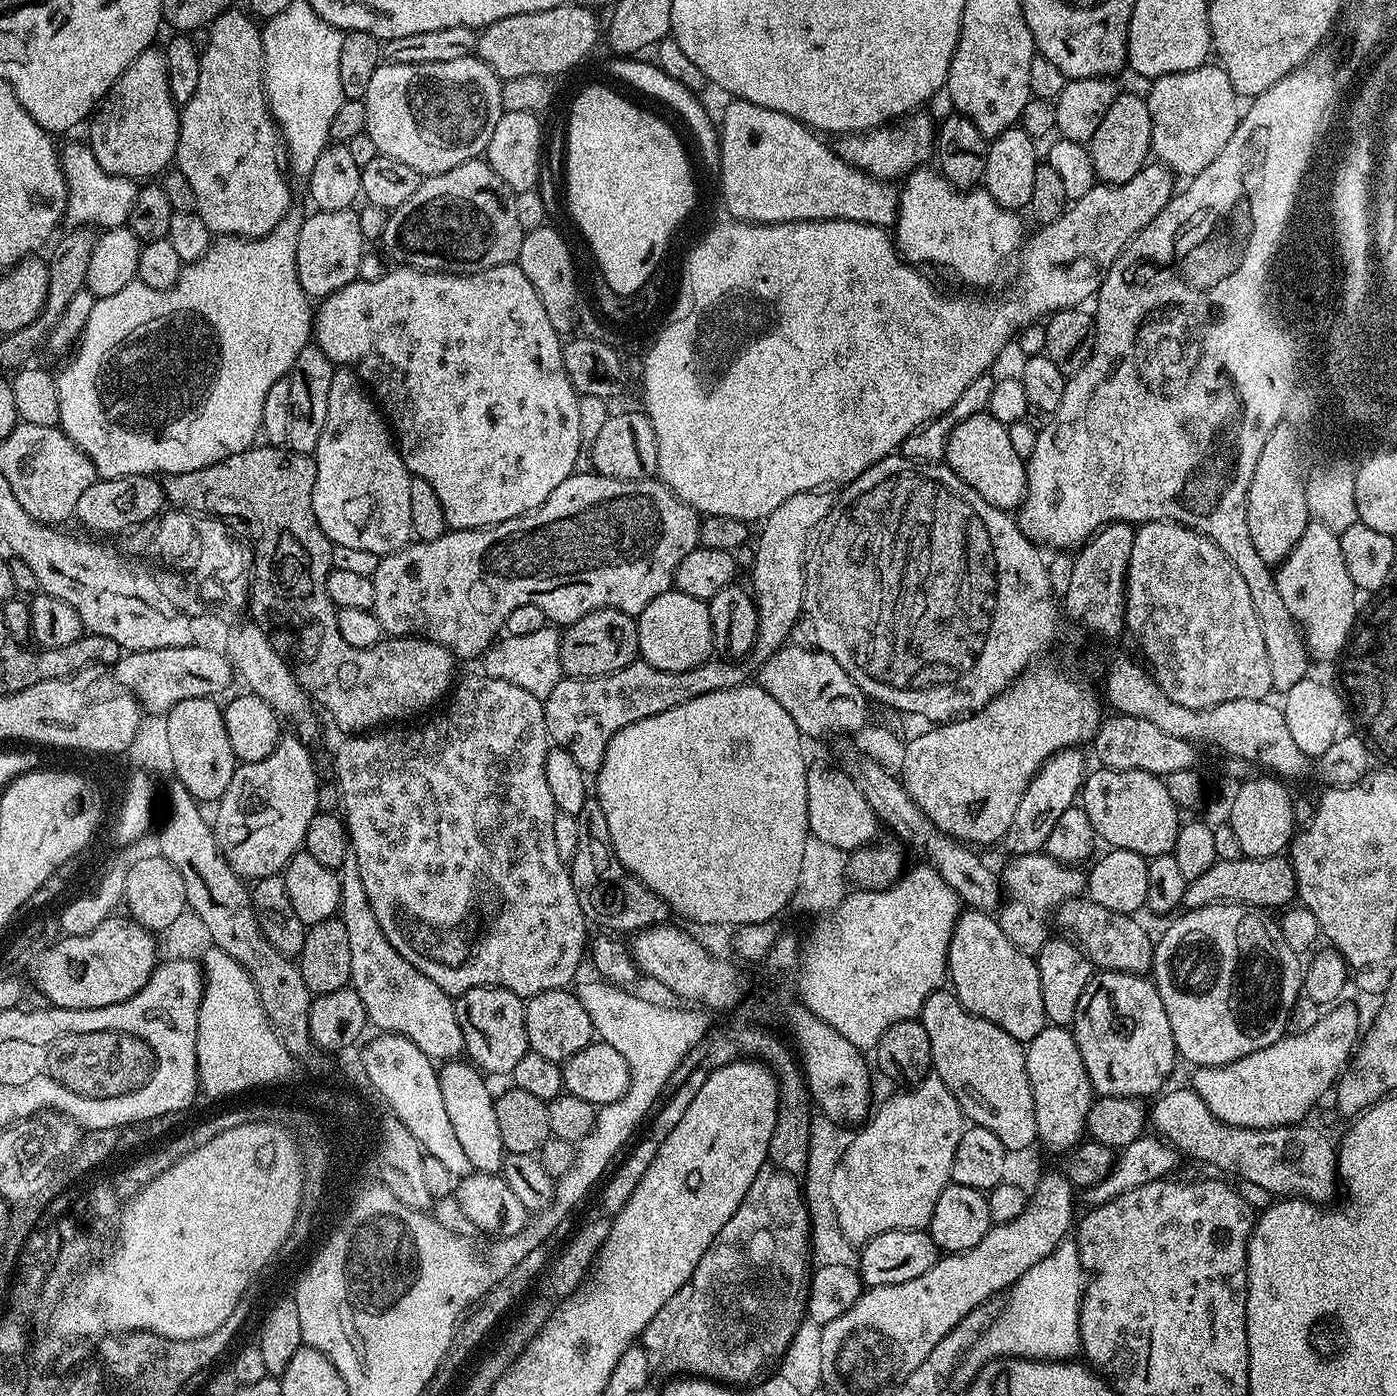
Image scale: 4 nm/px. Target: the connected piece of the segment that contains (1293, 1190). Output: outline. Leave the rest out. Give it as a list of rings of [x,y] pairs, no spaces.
[[[1191,1086],[1171,1088],[1155,1101],[1156,1105],[1151,1105],[1150,1124],[1151,1127],[1156,1127],[1155,1135],[1171,1145],[1181,1157],[1189,1156],[1190,1159],[1201,1160],[1220,1172],[1240,1176],[1241,1181],[1262,1186],[1276,1198],[1296,1197],[1321,1206],[1331,1201],[1328,1199],[1335,1194],[1336,1188],[1338,1189],[1338,1148],[1335,1143],[1328,1141],[1328,1136],[1322,1129],[1311,1128],[1308,1122],[1283,1124],[1280,1128],[1235,1128],[1223,1124],[1217,1116],[1210,1114],[1210,1106],[1206,1106],[1206,1102]]]

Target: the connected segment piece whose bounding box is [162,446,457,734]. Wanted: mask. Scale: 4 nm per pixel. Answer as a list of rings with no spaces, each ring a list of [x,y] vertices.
[[[253,446],[245,452],[230,454],[202,470],[165,475],[162,480],[165,501],[173,509],[187,510],[193,514],[204,514],[211,510],[220,518],[227,517],[227,512],[232,516],[244,516],[245,522],[256,528],[256,553],[253,551],[250,556],[251,580],[246,608],[252,611],[251,619],[259,624],[276,648],[286,653],[292,673],[305,695],[319,711],[321,708],[336,723],[338,731],[344,732],[340,734],[367,734],[381,726],[411,721],[408,720],[411,716],[427,708],[435,709],[449,695],[454,684],[452,671],[457,661],[452,651],[419,636],[389,639],[388,648],[355,648],[346,642],[346,638],[342,638],[332,599],[330,594],[324,592],[324,581],[333,569],[334,545],[318,526],[318,518],[314,518],[312,509],[315,459],[302,452],[293,452],[287,446],[260,447]]]

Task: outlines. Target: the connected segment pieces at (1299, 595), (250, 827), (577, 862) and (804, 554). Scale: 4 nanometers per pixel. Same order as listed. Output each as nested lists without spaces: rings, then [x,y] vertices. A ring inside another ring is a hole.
[[[1309,523],[1292,553],[1275,569],[1274,575],[1278,594],[1282,594],[1282,602],[1286,602],[1286,610],[1290,610],[1303,632],[1309,657],[1313,661],[1335,661],[1348,643],[1352,604],[1358,595],[1350,570],[1346,570],[1346,562],[1342,558],[1339,535],[1326,526]]]
[[[296,734],[281,735],[276,749],[262,762],[241,763],[226,794],[215,805],[216,844],[226,862],[245,881],[255,882],[267,876],[279,876],[294,853],[301,851],[306,826],[317,812],[318,790],[322,783],[316,777],[309,745]]]
[[[595,798],[582,802],[582,810],[575,816],[578,822],[578,842],[570,861],[574,894],[578,894],[578,906],[582,906],[582,914],[589,925],[600,927],[612,934],[635,934],[644,928],[652,928],[655,924],[665,923],[669,919],[670,909],[664,900],[647,888],[633,872],[628,872],[618,862],[610,842],[610,830],[606,826],[606,814],[602,814],[602,806]]]
[[[828,490],[799,492],[786,498],[778,510],[764,517],[760,541],[756,544],[756,557],[752,560],[752,584],[750,591],[756,602],[758,634],[750,653],[750,660],[756,666],[764,664],[784,645],[789,643],[788,635],[796,623],[801,623],[806,590],[805,563],[810,555],[814,533],[828,517],[834,503],[833,493]]]

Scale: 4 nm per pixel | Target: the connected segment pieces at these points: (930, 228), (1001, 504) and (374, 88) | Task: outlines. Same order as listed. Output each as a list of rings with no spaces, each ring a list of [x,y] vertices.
[[[921,166],[909,172],[907,176],[903,177],[902,187],[900,188],[900,209],[896,215],[896,223],[894,225],[894,243],[897,252],[904,257],[907,261],[915,260],[917,265],[920,264],[945,264],[958,279],[964,284],[992,284],[995,280],[1000,280],[1004,276],[1004,267],[1008,264],[1008,259],[1015,254],[1016,251],[1021,251],[1022,245],[1026,240],[1026,231],[1024,232],[1024,224],[1019,220],[1017,213],[1010,208],[1003,208],[996,199],[994,199],[989,192],[987,192],[983,187],[977,186],[971,190],[961,190],[954,187],[950,181],[945,180],[943,176],[940,175],[939,171],[933,170],[932,172],[928,169],[928,166]]]
[[[986,410],[958,422],[954,426],[954,430],[950,430],[943,463],[955,476],[962,478],[962,482],[969,484],[979,496],[986,498],[986,502],[990,502],[990,506],[1005,510],[1016,510],[1024,501],[1024,495],[1028,489],[1028,469],[1025,457],[1015,452],[1013,444],[1010,443],[1010,434],[1005,424],[998,422]]]
[[[473,54],[466,58],[454,58],[454,62],[430,62],[429,64],[394,64],[391,62],[381,63],[378,70],[374,70],[374,75],[370,77],[370,86],[366,86],[364,95],[364,105],[366,106],[366,126],[365,132],[374,141],[377,153],[390,158],[398,158],[398,162],[406,162],[410,170],[420,173],[421,177],[427,178],[437,176],[446,170],[454,170],[454,166],[462,166],[467,160],[474,160],[483,157],[488,151],[488,143],[494,134],[494,126],[498,126],[498,118],[504,115],[502,106],[503,83],[486,62],[482,62],[479,56]]]

